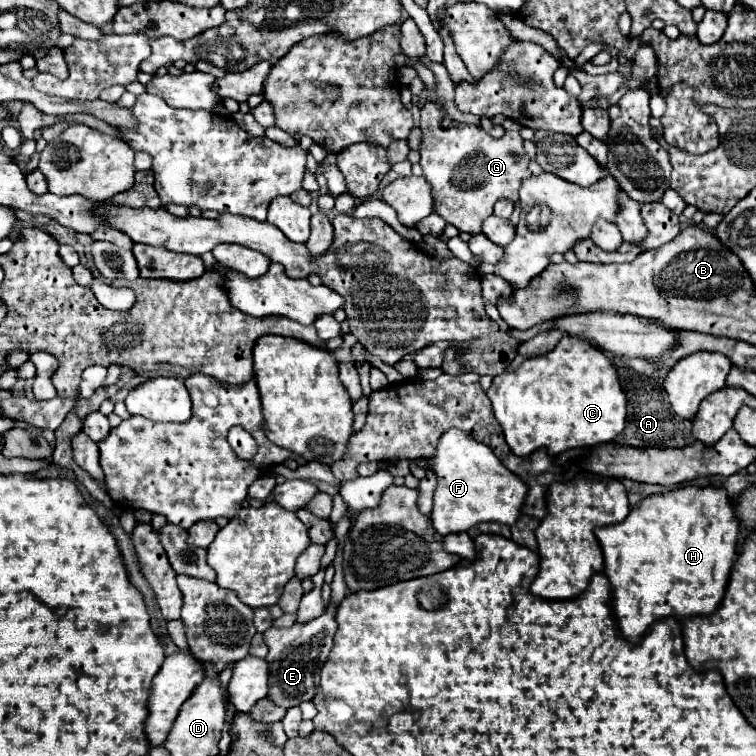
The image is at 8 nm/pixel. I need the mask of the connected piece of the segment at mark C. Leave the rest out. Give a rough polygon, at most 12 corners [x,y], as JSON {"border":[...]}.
{"border":[[586,339],[494,377],[518,457],[614,441],[616,367]]}

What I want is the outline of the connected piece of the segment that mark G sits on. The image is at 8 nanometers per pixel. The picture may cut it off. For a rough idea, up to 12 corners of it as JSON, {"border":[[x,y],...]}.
{"border":[[422,107],[434,211],[476,235],[530,177],[522,137]]}

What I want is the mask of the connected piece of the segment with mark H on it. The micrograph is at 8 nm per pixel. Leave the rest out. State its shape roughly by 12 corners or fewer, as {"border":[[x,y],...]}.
{"border":[[724,489],[594,529],[622,635],[710,615],[740,523]]}

